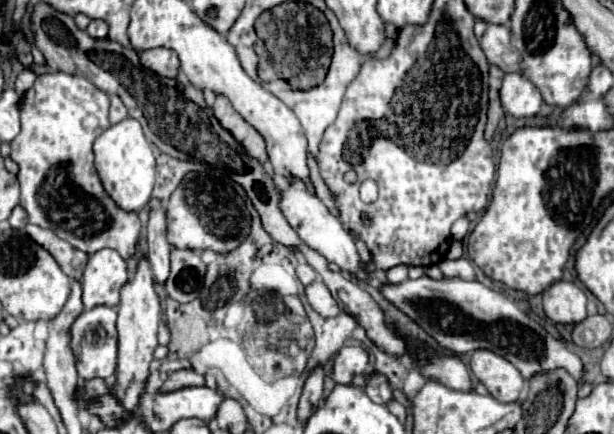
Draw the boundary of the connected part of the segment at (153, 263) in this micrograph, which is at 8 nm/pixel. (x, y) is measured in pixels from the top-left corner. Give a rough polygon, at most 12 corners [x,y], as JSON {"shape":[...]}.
{"shape":[[148,201],[148,263],[154,281],[170,273],[162,201]]}

